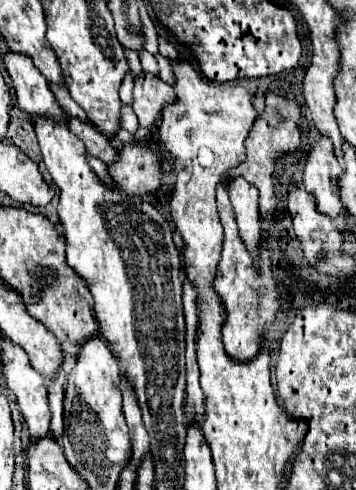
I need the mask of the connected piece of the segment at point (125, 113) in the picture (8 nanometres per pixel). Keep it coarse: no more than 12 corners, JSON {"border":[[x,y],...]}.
{"border":[[122,106],[122,128],[136,140],[138,118],[130,106]]}

